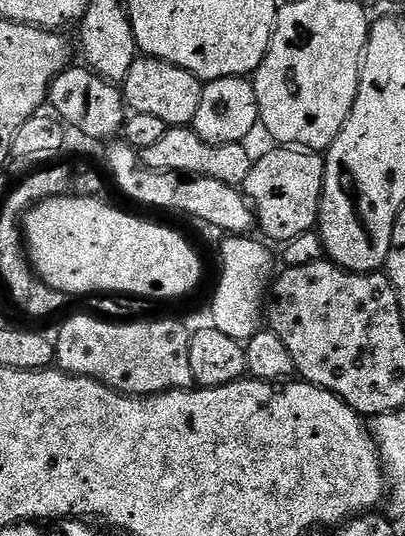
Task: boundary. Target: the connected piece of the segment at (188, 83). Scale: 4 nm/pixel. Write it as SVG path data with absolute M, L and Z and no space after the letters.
M139 57L134 60L132 69L128 69L128 77L120 84L127 108L133 113L148 113L152 117L160 117L167 128L190 127L196 117L196 109L200 109L203 80L198 79L188 69L180 69L163 59Z

